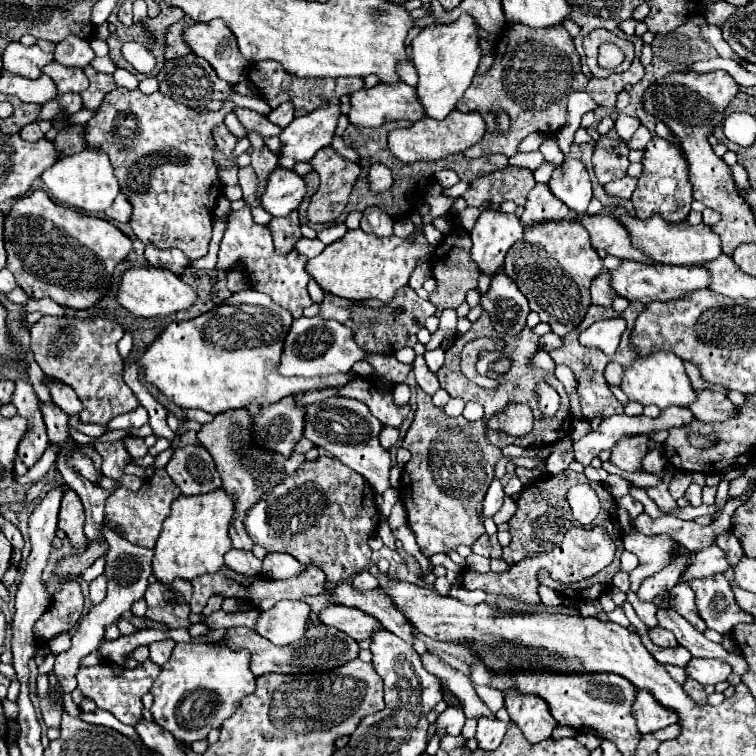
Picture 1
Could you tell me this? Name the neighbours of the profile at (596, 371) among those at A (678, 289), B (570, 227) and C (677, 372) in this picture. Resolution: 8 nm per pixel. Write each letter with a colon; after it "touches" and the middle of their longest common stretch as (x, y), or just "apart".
A: touches (639, 301)
B: touches (579, 322)
C: touches (631, 362)

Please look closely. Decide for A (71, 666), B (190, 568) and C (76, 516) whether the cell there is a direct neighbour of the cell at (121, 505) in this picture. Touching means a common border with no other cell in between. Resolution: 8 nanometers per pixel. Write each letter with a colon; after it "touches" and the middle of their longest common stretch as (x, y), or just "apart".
A: touches (136, 544)
B: touches (164, 519)
C: apart

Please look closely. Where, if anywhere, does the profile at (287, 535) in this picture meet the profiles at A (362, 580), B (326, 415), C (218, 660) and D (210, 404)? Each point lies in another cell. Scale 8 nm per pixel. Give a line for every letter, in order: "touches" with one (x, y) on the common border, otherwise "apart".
A: touches (358, 573)
B: touches (355, 471)
C: apart
D: apart

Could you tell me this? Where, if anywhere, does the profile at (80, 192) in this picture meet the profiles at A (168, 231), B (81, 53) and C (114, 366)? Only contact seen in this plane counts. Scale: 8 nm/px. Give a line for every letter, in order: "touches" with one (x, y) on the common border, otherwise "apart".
A: touches (110, 164)
B: apart
C: apart

